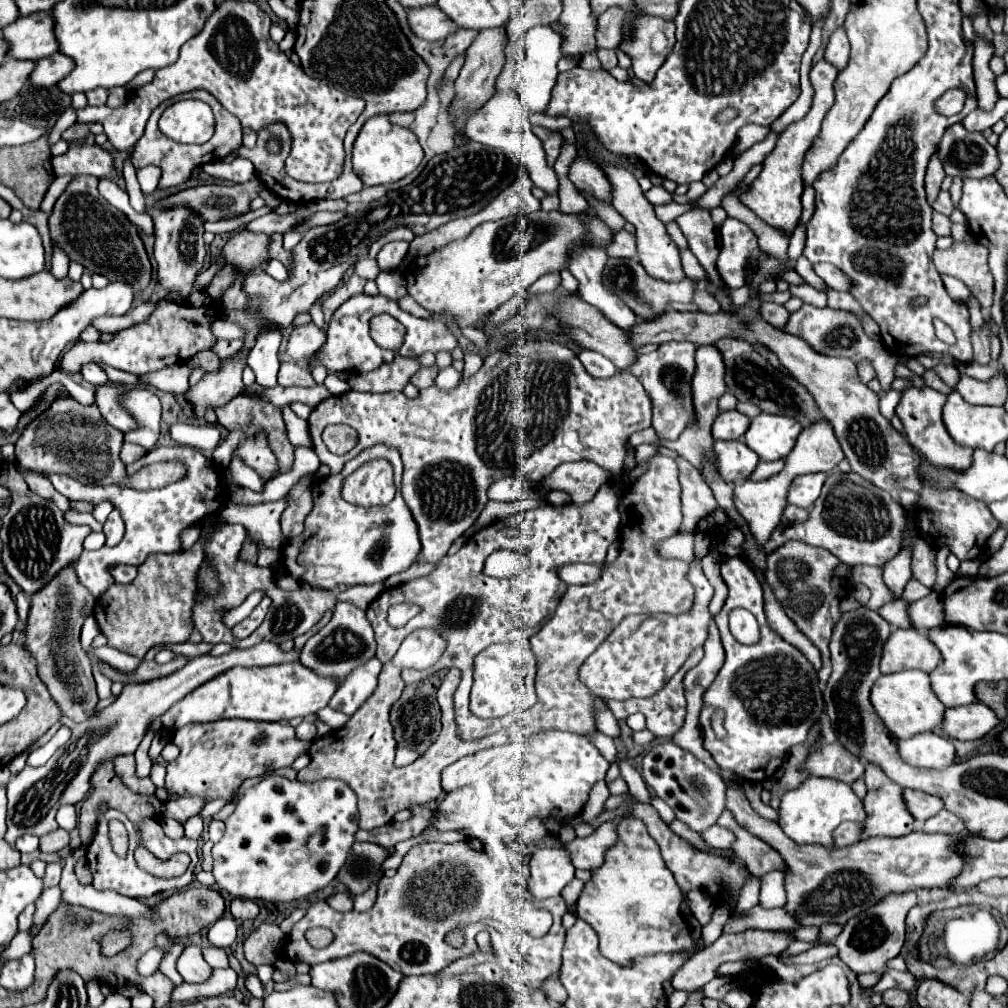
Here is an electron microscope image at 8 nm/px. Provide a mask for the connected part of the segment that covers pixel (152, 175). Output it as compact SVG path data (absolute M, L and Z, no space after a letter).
M158 167L138 169L138 181L140 181L140 187L142 187L144 195L150 195L156 189L158 179L160 179L160 169Z

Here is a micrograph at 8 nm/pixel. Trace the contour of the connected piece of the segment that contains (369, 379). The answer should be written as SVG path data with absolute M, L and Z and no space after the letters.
M402 357L396 359L372 373L352 373L348 377L348 385L354 391L364 393L388 393L388 391L402 391L410 377L420 369L418 357Z

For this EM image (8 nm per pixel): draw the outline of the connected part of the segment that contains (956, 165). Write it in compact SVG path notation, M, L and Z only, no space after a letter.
M962 123L948 127L940 141L940 159L950 177L984 179L998 171L1000 159L980 131L966 131Z

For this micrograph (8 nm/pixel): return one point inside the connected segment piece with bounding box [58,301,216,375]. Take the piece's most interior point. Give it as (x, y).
(165, 338)

